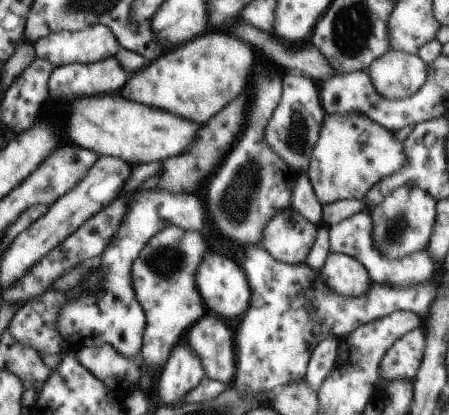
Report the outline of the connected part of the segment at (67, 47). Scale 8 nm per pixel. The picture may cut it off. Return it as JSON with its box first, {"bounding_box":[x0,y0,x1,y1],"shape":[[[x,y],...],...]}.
{"bounding_box":[33,24,119,68],"shape":[[[95,24],[79,31],[53,32],[47,37],[38,39],[33,46],[36,56],[51,62],[55,68],[76,63],[90,64],[106,60],[117,52],[119,44],[113,32],[107,26]]]}

